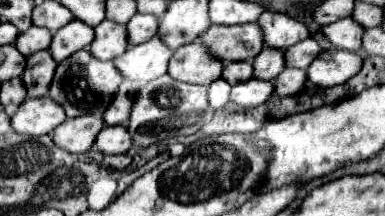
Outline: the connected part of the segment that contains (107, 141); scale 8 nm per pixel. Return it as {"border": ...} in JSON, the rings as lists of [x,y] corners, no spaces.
{"border":[[[104,126],[96,138],[96,146],[106,154],[122,154],[132,148],[132,136],[126,126]]]}

